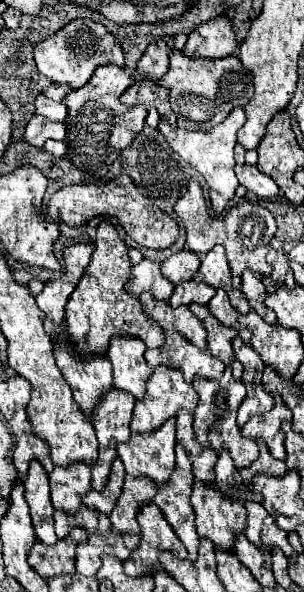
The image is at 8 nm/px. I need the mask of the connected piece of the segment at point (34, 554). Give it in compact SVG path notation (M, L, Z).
M71 528L69 536L59 538L55 544L45 546L41 540L35 540L29 552L29 564L43 576L59 576L75 572L75 546L87 540L87 530Z

